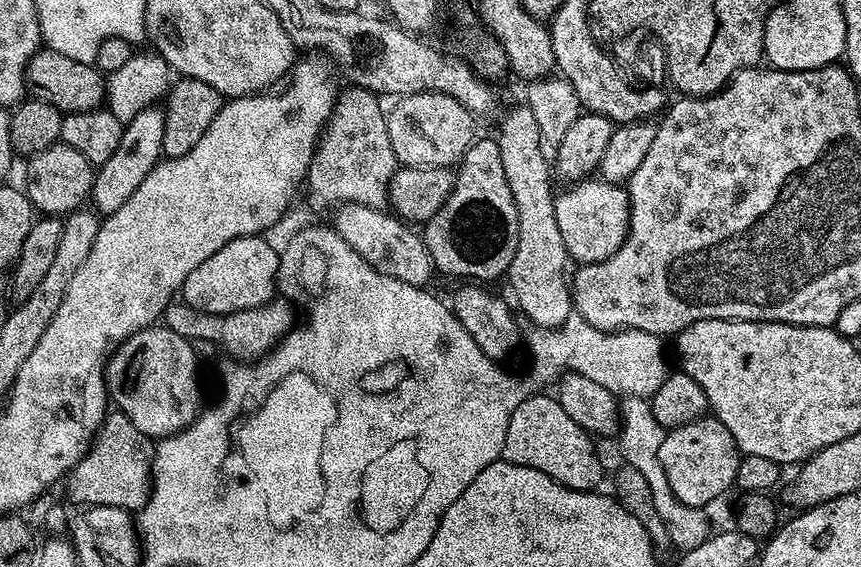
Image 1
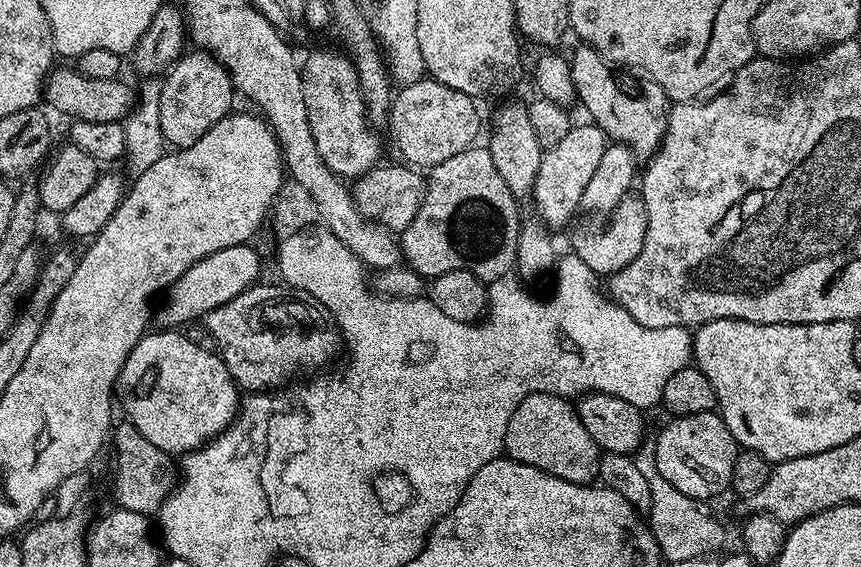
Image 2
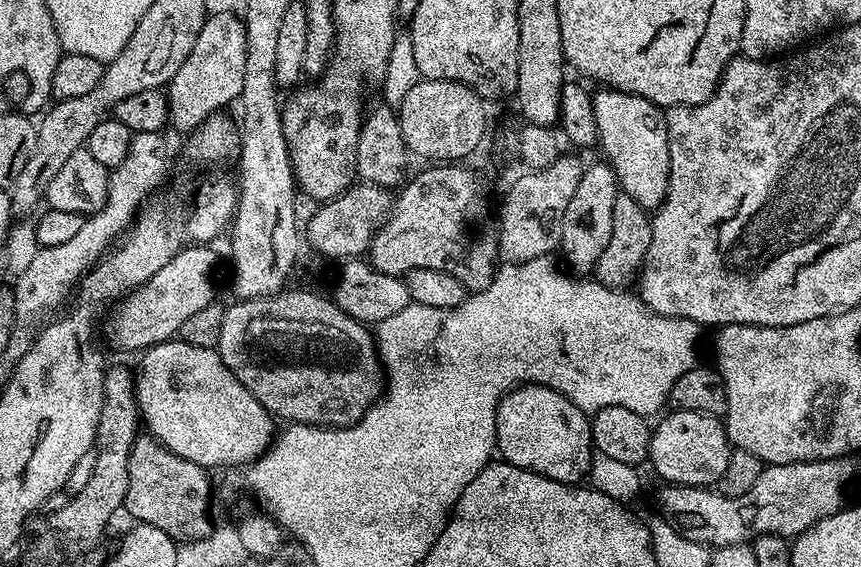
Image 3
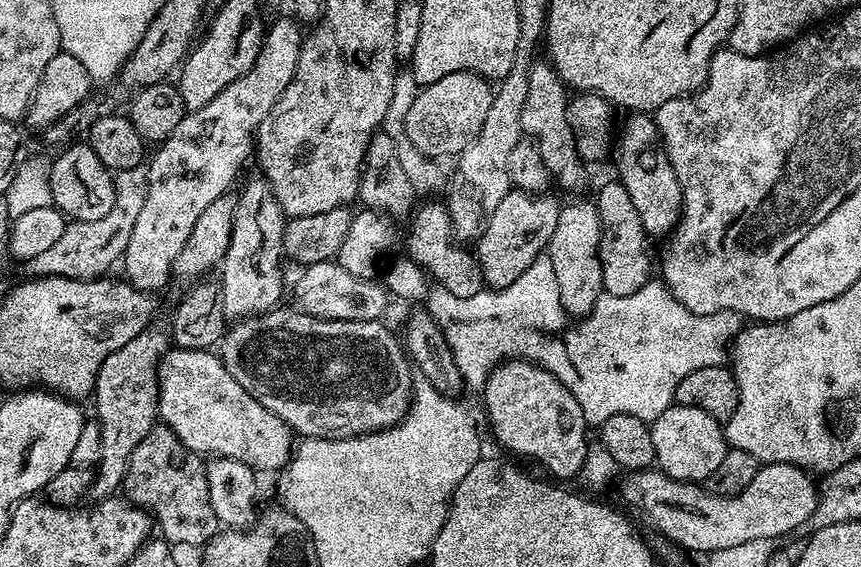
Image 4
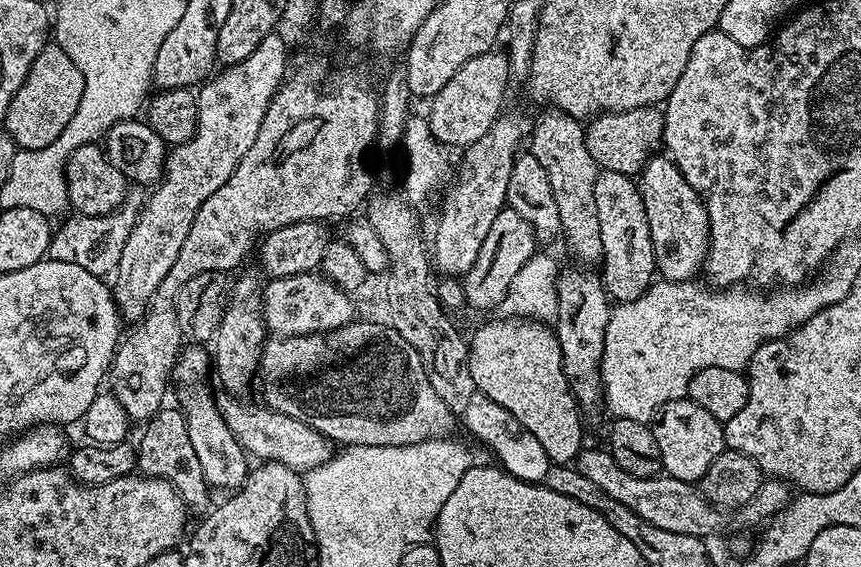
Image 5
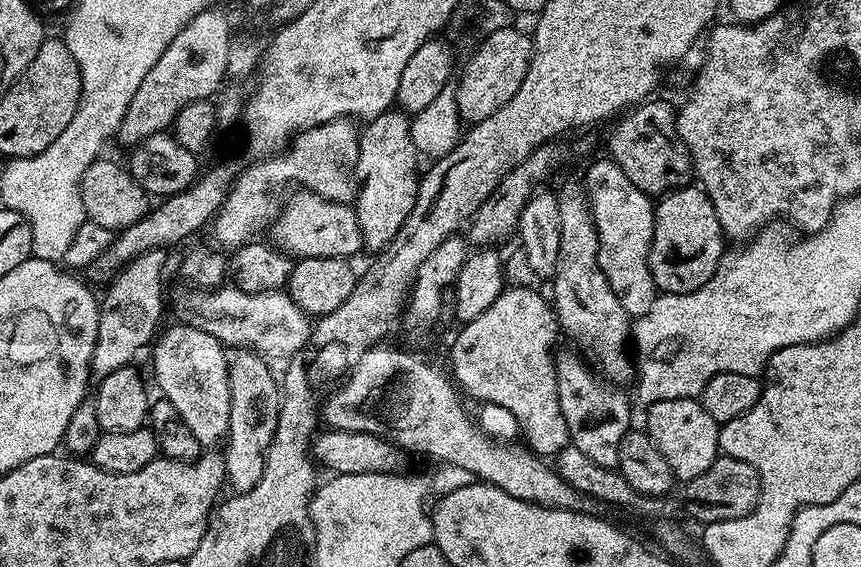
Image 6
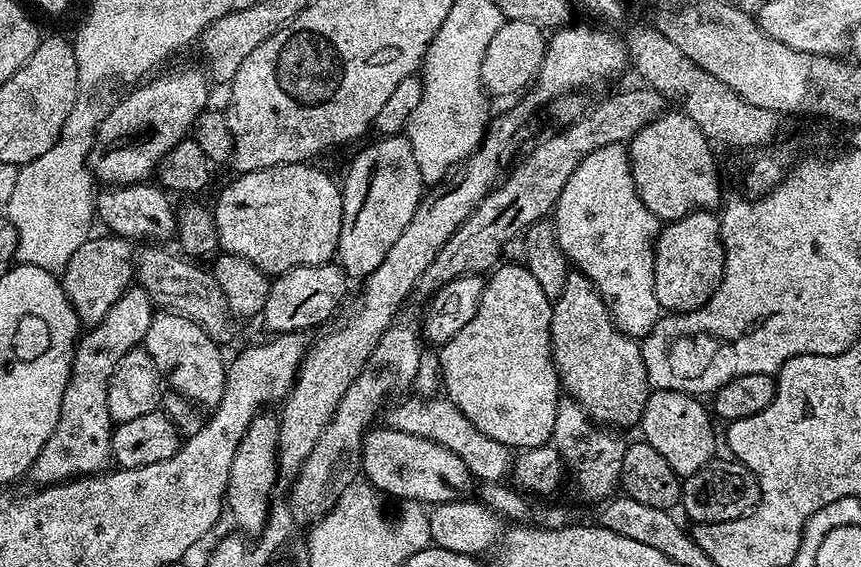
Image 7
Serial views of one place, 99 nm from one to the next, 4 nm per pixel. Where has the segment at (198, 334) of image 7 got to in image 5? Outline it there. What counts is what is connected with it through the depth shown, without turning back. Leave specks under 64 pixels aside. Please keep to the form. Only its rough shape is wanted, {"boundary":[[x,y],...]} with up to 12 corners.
{"boundary":[[185,347],[170,380],[204,479],[236,490],[250,460],[208,385],[210,352]]}

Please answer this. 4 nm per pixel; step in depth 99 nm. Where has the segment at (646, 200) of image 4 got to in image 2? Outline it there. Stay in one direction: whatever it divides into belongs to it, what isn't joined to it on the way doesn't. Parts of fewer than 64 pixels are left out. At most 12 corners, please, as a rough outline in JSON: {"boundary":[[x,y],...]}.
{"boundary":[[589,44],[570,55],[576,98],[609,141],[655,156],[670,101],[623,88]]}

